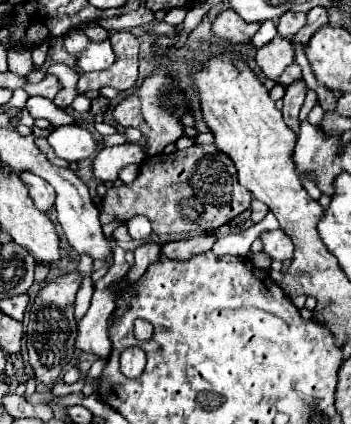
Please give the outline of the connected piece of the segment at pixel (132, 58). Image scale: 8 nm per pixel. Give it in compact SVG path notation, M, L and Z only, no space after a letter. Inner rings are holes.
M112 32L110 42L116 54L116 62L110 66L110 70L80 74L80 94L88 90L100 90L104 86L114 86L118 90L134 88L138 80L138 38L130 32Z

